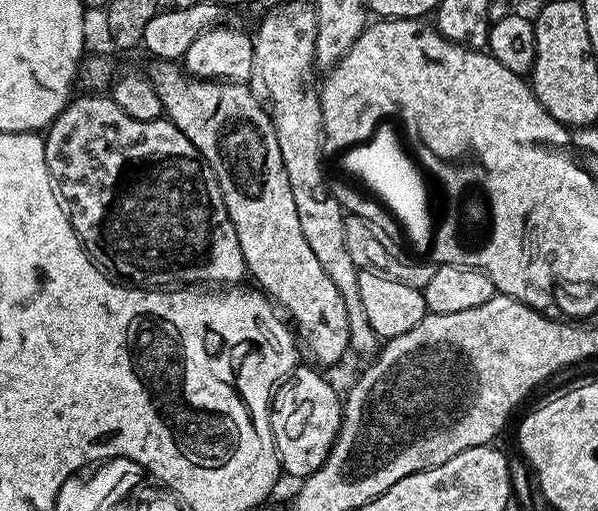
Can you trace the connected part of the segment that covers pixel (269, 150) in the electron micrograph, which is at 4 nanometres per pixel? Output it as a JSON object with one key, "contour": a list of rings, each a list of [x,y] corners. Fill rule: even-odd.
{"contour":[[[159,60],[153,66],[155,68],[148,72],[148,77],[159,95],[163,113],[188,138],[188,142],[196,146],[198,153],[209,164],[210,171],[216,174],[228,218],[232,218],[232,226],[240,238],[240,252],[244,254],[249,275],[254,275],[253,283],[289,317],[305,351],[307,348],[322,364],[336,363],[342,355],[347,355],[350,346],[348,310],[344,306],[344,298],[340,298],[340,290],[336,290],[332,278],[324,274],[324,266],[320,266],[316,254],[312,254],[304,238],[304,230],[300,230],[300,214],[296,214],[292,186],[284,170],[280,142],[269,114],[254,97],[249,83],[195,78],[183,71],[177,63],[168,60]]]}

